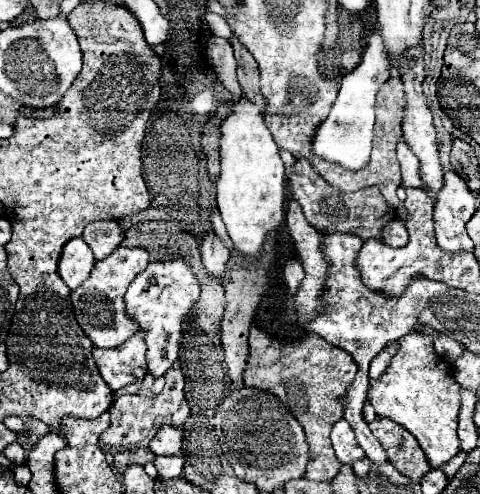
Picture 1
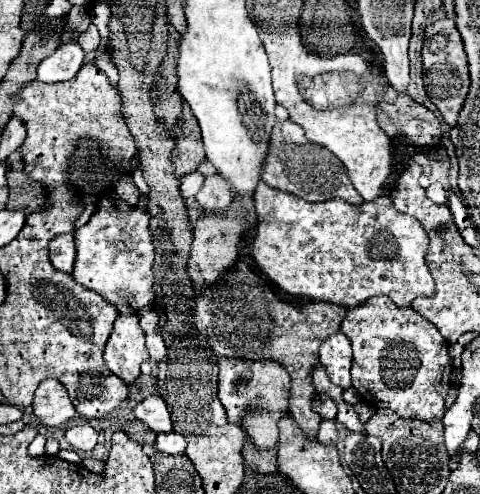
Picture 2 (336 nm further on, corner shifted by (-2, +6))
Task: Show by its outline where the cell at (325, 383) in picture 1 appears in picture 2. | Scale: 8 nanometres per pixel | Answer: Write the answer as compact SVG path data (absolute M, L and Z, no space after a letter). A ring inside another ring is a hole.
M236 261L214 285L194 293L194 325L202 337L202 343L212 347L216 355L280 361L292 379L290 415L306 431L306 435L316 437L322 419L310 409L312 395L316 393L310 381L310 373L318 361L320 343L330 333L340 331L346 309L324 301L290 305L278 299L268 283L270 281L264 275L254 273L244 261Z

